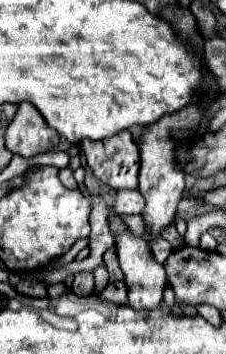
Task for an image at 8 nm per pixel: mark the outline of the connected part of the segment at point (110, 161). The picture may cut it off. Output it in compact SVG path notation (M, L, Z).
M121 131L99 143L83 141L81 147L87 157L87 165L103 185L115 191L137 187L139 147L133 143L129 131Z

